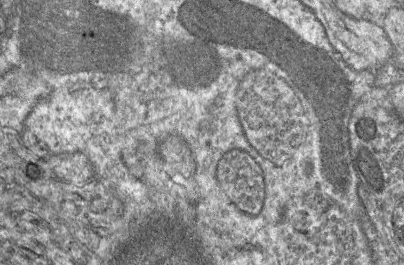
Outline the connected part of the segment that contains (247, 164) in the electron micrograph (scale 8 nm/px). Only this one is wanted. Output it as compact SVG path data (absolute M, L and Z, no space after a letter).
M231 149L226 152L218 162L216 176L221 189L230 202L243 211L257 214L262 211L265 201L259 201L259 199L267 195L264 186L265 179L258 163L246 151Z

